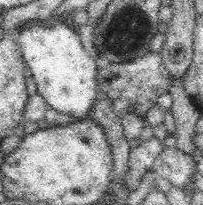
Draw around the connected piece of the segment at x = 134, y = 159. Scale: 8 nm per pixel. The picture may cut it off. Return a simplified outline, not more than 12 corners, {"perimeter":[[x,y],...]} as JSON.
{"perimeter":[[153,136],[133,143],[123,185],[136,189],[164,148]]}

